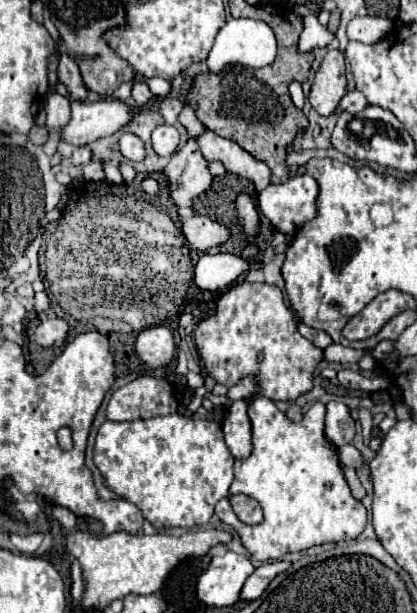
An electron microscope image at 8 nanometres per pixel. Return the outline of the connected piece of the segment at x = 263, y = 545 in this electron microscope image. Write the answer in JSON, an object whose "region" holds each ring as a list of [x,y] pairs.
{"region":[[[258,397],[256,401],[252,401],[248,415],[252,421],[252,431],[254,431],[254,439],[252,439],[254,451],[250,457],[234,461],[234,481],[230,485],[229,493],[230,495],[242,493],[242,495],[256,499],[262,507],[264,519],[262,523],[256,523],[256,525],[242,523],[234,513],[229,497],[222,497],[216,503],[216,515],[220,517],[220,521],[228,523],[230,527],[238,531],[252,559],[254,561],[274,561],[286,555],[288,551],[302,551],[314,545],[356,539],[364,531],[368,515],[366,515],[362,501],[358,501],[348,487],[348,481],[338,461],[338,449],[324,435],[326,405],[314,403],[304,413],[304,419],[300,423],[292,423],[282,411],[278,411],[274,401],[266,397]]]}

